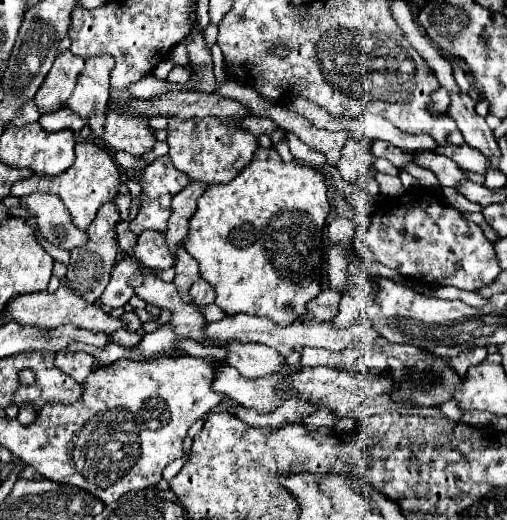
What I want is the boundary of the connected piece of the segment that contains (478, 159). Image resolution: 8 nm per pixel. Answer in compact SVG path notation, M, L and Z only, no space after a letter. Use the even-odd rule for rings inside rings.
M465 144L463 146L439 145L433 152L455 160L463 170L469 170L469 172L485 174L489 168L485 156L479 150L473 150L471 146L465 146Z

